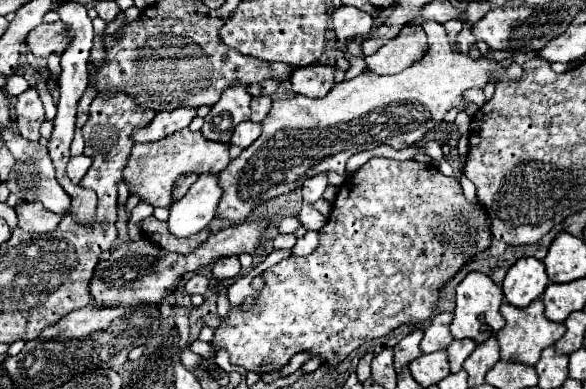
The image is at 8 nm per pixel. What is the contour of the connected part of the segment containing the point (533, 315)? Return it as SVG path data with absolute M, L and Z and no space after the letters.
M535 299L529 307L521 307L521 309L511 303L503 303L501 315L507 321L505 327L497 333L497 341L501 347L501 361L535 365L541 359L541 351L551 347L565 333L563 323L553 323L543 315L543 301L541 299Z

